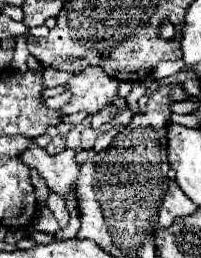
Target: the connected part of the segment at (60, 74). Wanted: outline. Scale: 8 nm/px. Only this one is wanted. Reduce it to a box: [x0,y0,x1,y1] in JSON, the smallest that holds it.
[41,67,75,87]

